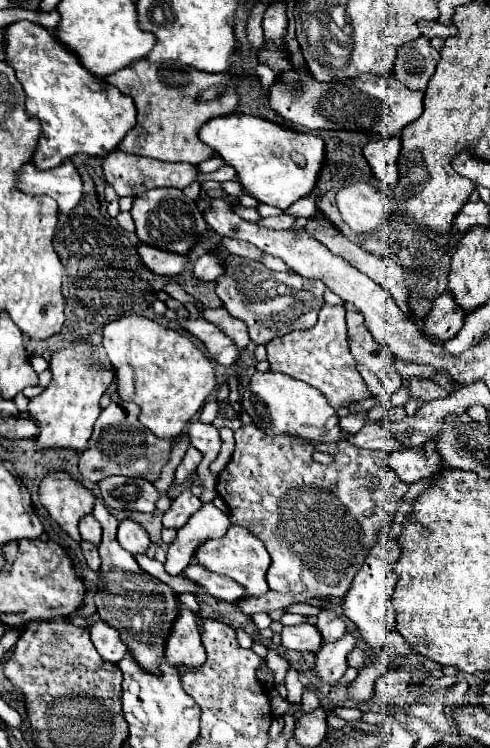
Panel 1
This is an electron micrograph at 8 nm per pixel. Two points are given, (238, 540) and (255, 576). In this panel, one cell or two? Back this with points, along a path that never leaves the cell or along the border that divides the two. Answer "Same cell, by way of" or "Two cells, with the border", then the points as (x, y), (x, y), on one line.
Same cell, by way of (242, 561)

